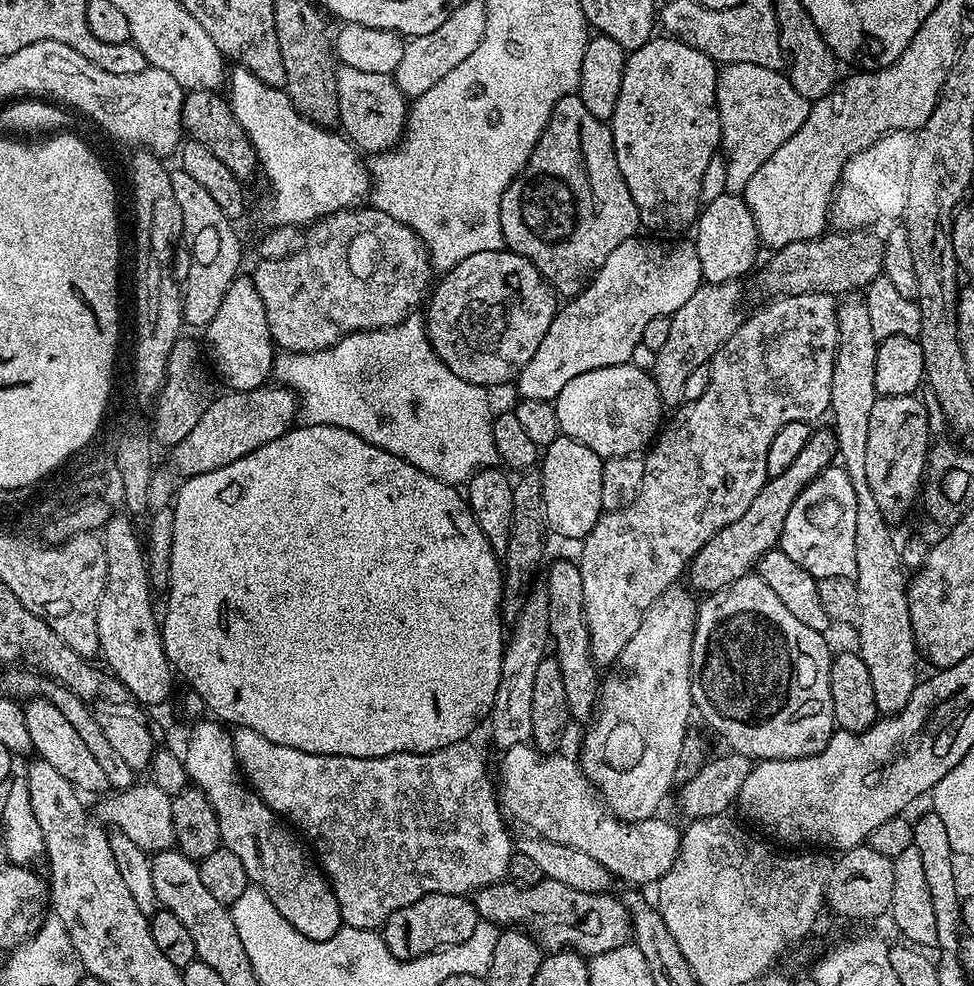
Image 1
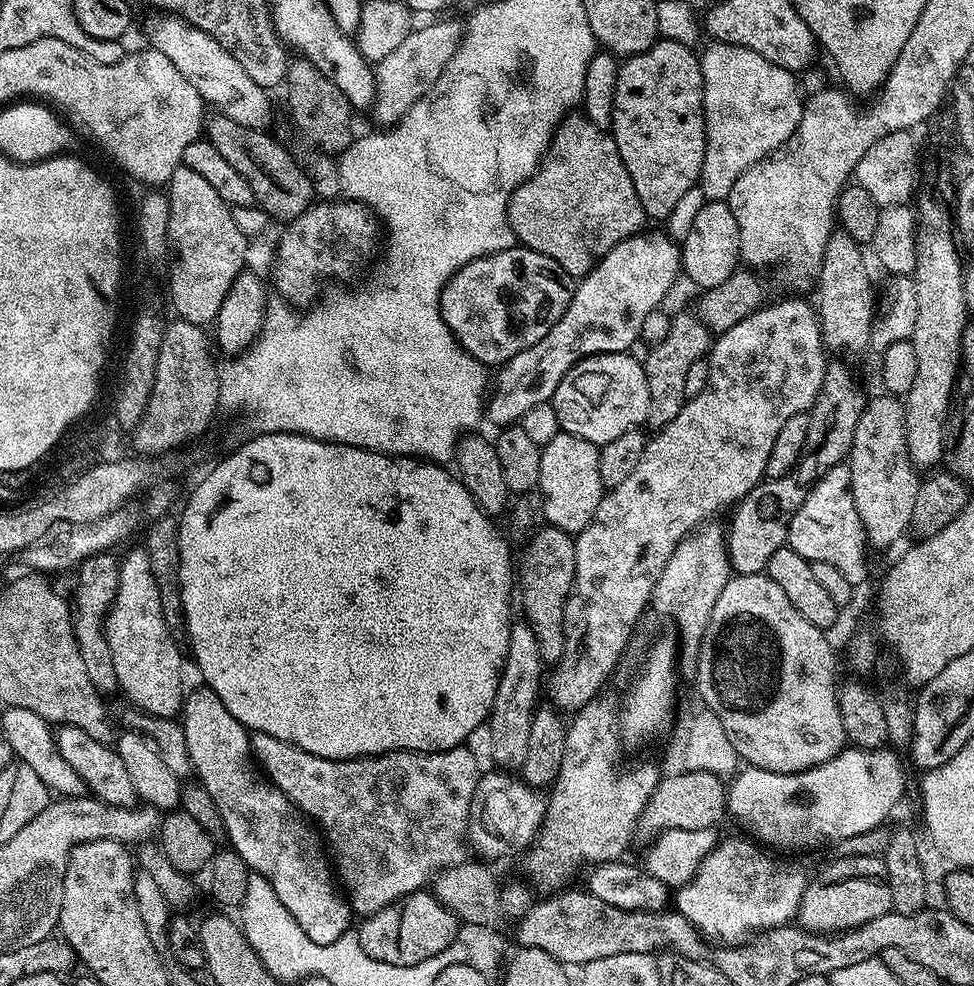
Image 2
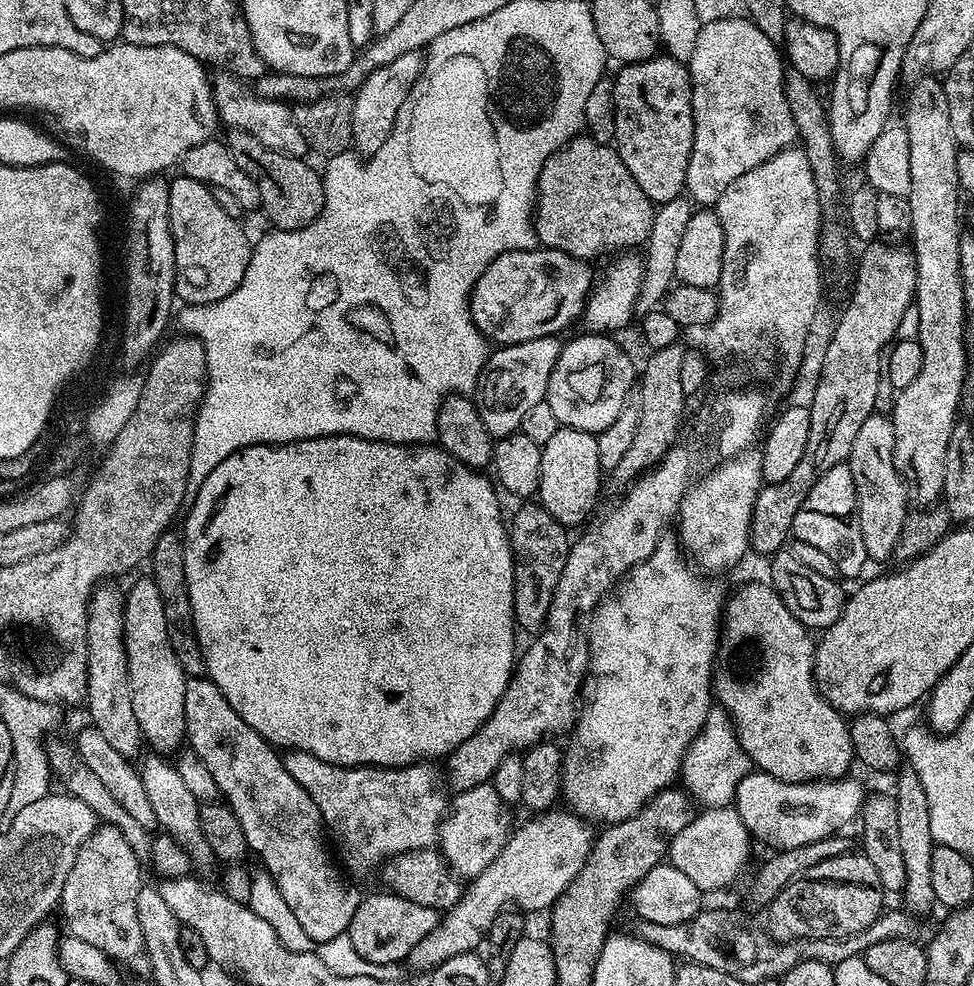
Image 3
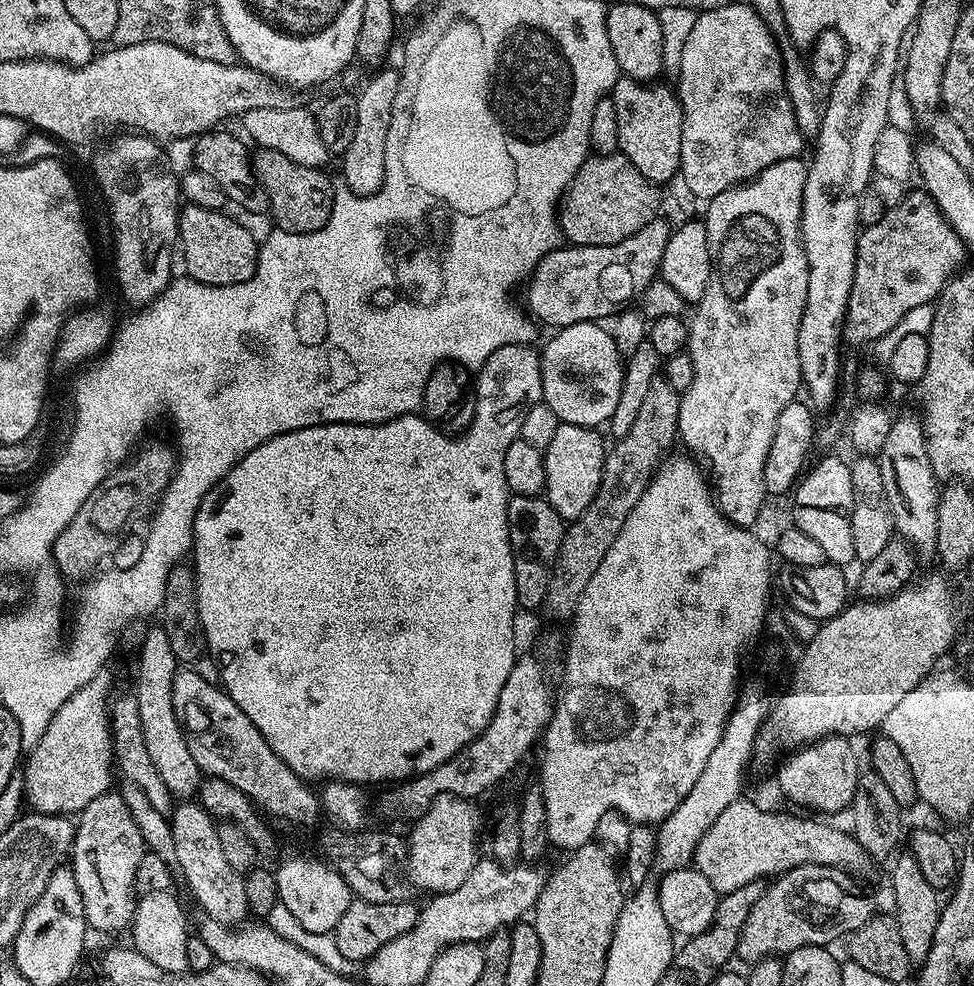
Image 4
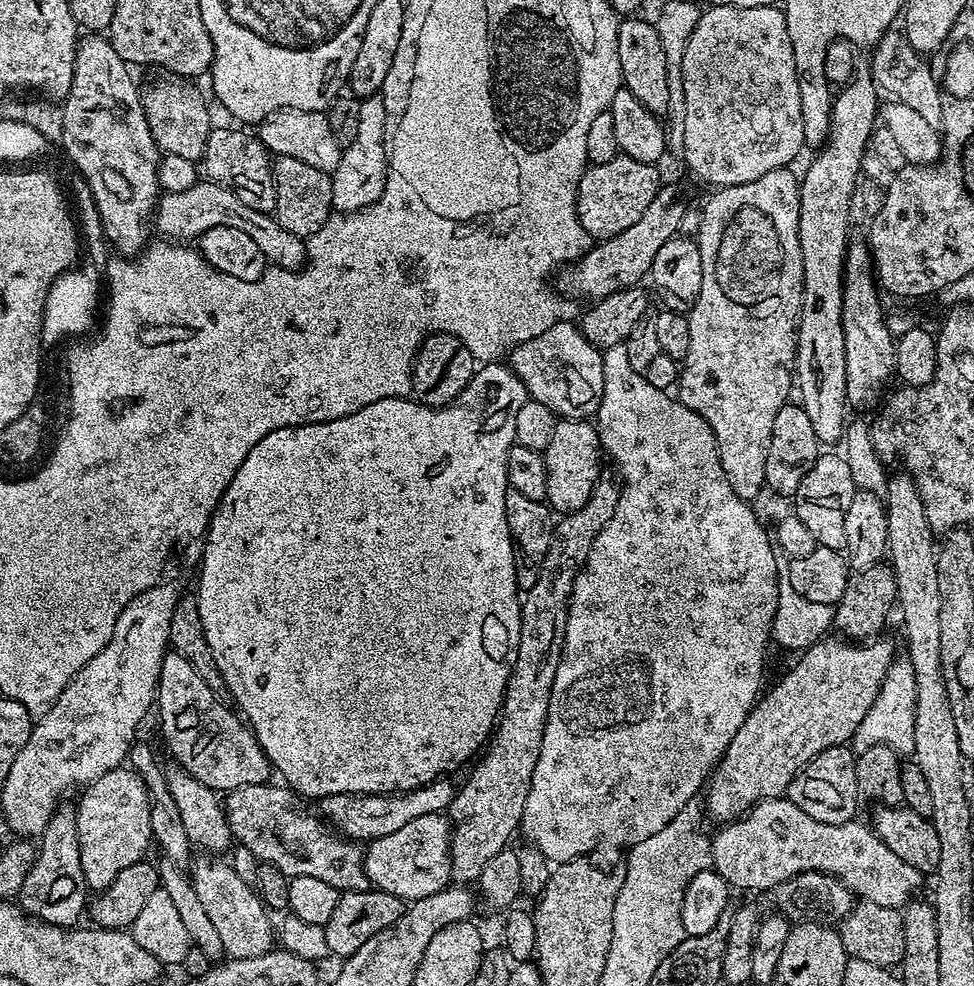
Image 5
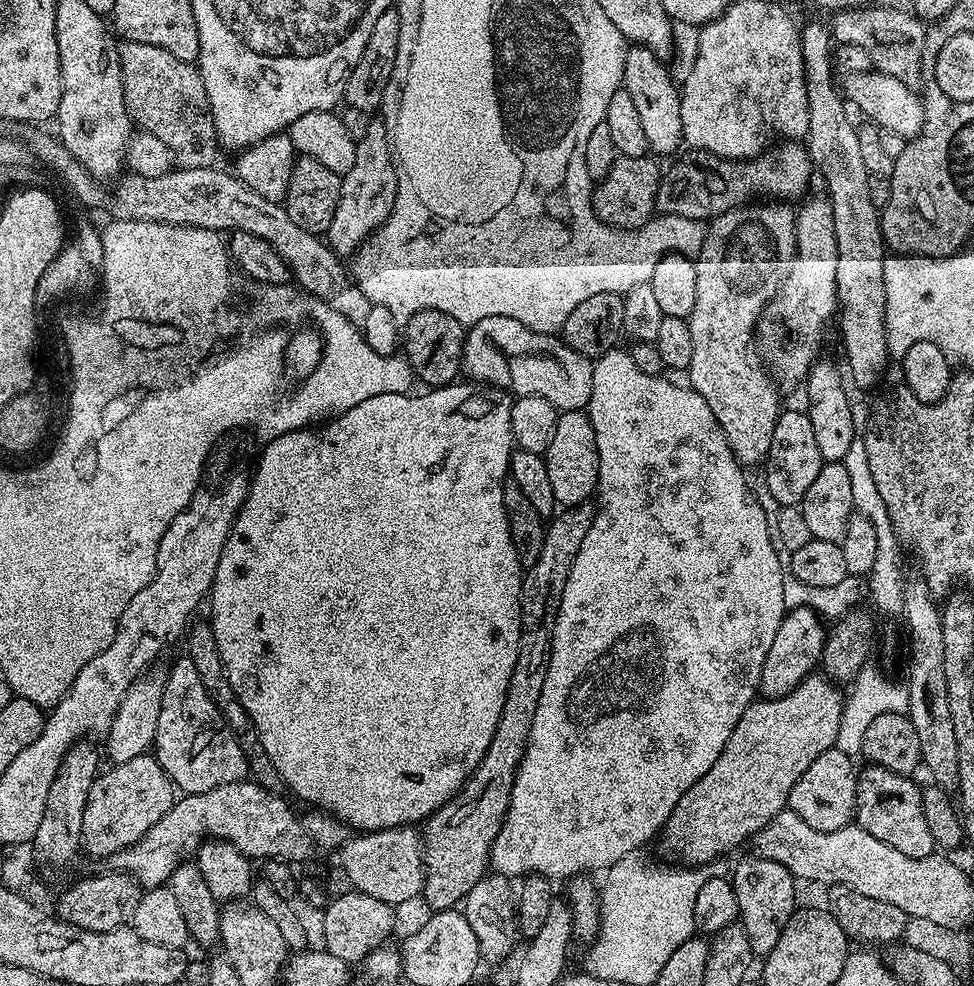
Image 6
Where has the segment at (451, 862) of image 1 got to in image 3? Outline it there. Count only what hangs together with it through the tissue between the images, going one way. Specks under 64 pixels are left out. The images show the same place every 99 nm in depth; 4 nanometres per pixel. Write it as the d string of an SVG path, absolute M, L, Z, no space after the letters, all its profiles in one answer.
M295 750L285 751L282 759L286 770L290 770L290 778L294 778L294 782L298 782L298 786L302 786L310 798L314 798L314 806L318 806L327 835L331 839L333 836L340 847L345 869L348 867L352 872L368 872L376 863L379 865L404 852L418 852L437 843L440 824L450 807L450 800L447 795L444 797L441 777L440 780L436 777L431 763L417 762L404 768L347 768L322 762L322 758L314 758L314 754L309 752Z

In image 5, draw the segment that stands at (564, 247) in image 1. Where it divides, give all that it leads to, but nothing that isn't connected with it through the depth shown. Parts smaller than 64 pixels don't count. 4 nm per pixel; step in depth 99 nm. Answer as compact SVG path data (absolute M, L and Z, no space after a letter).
M618 154L610 162L602 162L585 168L578 194L576 195L576 213L582 230L593 241L609 240L622 230L634 226L638 218L654 202L654 194L662 187L662 177L655 164L638 162L629 156Z

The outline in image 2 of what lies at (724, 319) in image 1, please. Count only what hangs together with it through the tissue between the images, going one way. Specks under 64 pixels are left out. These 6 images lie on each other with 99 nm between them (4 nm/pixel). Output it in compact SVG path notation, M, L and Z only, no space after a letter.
M695 311L675 313L670 322L670 330L662 342L651 345L648 356L643 360L646 386L650 386L650 410L648 424L659 430L667 426L674 418L678 418L678 410L682 410L686 394L686 373L694 362L707 357L714 339L713 333L700 321Z

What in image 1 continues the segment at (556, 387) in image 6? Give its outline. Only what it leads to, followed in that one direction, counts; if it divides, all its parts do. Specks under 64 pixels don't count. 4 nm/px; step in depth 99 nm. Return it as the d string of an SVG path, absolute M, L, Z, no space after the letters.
M631 362L618 366L595 368L586 374L578 374L578 378L570 378L570 382L566 382L566 386L562 386L554 403L561 433L582 442L582 446L590 446L590 450L594 450L594 454L598 454L602 458L637 454L641 450L647 449L662 424L662 419L660 420L662 405L658 386L652 381L649 373L634 367Z

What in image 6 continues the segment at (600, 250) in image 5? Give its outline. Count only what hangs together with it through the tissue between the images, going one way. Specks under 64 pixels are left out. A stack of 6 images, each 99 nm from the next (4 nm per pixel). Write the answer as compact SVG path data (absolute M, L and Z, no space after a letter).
M800 142L777 143L771 150L765 150L750 160L726 160L711 152L699 150L692 150L687 154L689 156L681 155L681 160L669 172L667 169L663 173L656 195L657 209L663 215L708 222L731 208L759 197L756 196L759 192L764 198L792 202L795 196L800 196L807 190L812 176L814 178L812 159L807 147Z

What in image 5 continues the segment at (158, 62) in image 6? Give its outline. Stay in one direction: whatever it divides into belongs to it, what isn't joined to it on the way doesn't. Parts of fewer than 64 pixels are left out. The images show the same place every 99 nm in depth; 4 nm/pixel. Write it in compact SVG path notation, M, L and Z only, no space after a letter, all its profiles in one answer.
M167 78L156 80L142 92L146 122L150 126L150 134L154 134L154 142L161 153L177 155L181 158L203 161L206 142L210 138L214 121L208 113L208 104L204 96L195 88L195 83L184 78Z

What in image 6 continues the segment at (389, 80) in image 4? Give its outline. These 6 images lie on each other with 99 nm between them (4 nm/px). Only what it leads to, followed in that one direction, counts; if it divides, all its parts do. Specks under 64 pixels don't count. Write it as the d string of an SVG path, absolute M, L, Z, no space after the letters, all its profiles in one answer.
M382 122L369 123L366 134L356 142L354 166L343 173L340 182L338 210L330 222L326 243L337 254L355 253L368 235L381 228L392 213L396 197L396 165L392 162L392 147L388 145L388 131Z

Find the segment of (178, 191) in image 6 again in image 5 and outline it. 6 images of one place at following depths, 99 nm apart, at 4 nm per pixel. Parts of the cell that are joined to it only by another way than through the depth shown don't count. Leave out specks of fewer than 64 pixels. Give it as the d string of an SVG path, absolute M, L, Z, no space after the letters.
M207 178L178 193L165 191L156 201L154 228L164 235L161 237L171 238L176 242L192 242L206 230L214 230L214 226L234 226L234 230L250 234L269 265L299 270L306 263L306 244L301 237L290 234L290 230L281 226L275 215L250 210L250 206L246 206L246 202L238 198L238 194L234 194L229 188L223 188L221 184L213 184Z

